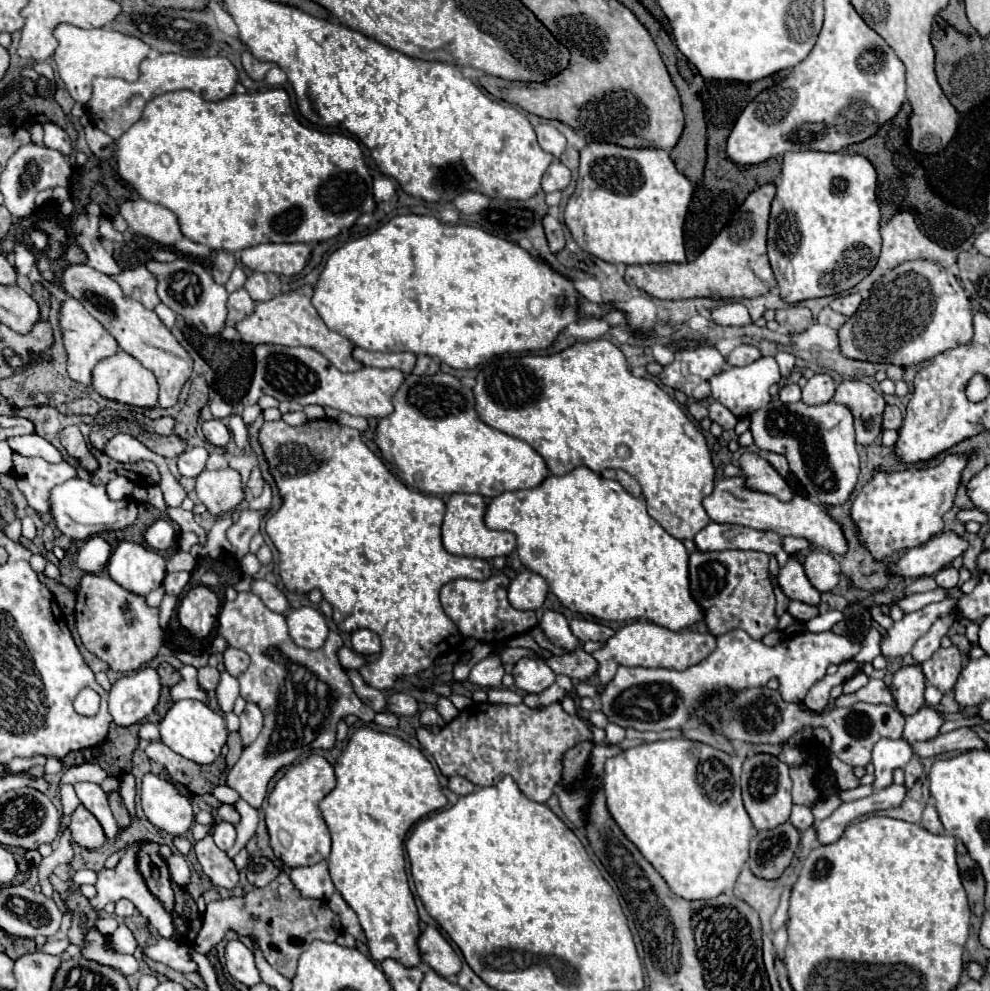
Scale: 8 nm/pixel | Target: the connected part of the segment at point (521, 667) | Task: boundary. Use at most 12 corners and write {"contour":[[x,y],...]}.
{"contour":[[536,657],[518,661],[515,686],[541,693],[556,674]]}

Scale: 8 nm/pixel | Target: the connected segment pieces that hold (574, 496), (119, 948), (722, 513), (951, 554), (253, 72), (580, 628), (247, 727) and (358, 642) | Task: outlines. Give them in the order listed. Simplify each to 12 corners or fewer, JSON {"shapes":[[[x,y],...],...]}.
{"shapes":[[[587,467],[485,513],[563,607],[683,631],[689,553]],[[125,925],[107,937],[117,953],[135,953],[137,941]],[[723,477],[703,501],[717,523],[803,537],[845,553],[841,527],[821,503],[747,489]],[[943,531],[909,549],[893,573],[923,577],[947,567],[969,543]],[[245,51],[243,67],[255,81],[265,79],[267,71],[275,63],[257,61],[249,51]],[[573,619],[571,631],[581,643],[613,635],[607,625]],[[247,703],[239,715],[239,735],[247,747],[263,727],[263,713],[255,703]],[[371,629],[351,635],[353,651],[375,655],[381,639]]]}

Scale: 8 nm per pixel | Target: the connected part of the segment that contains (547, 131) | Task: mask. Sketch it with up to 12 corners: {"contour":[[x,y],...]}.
{"contour":[[549,123],[535,127],[539,145],[553,157],[565,151],[565,137]]}

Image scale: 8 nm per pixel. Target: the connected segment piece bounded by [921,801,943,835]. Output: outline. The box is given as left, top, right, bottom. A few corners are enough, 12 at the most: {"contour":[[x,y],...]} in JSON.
{"contour":[[933,801],[923,811],[921,825],[931,833],[943,833]]}

